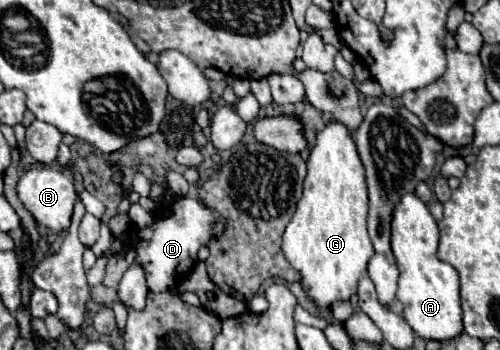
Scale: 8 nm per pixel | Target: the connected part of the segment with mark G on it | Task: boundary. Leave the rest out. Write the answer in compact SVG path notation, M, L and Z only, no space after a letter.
M328 123L318 133L316 147L310 151L304 195L282 239L286 259L302 275L300 285L320 311L330 311L334 303L348 301L356 293L358 279L374 255L366 231L366 215L368 191L364 165L354 139L342 123Z

